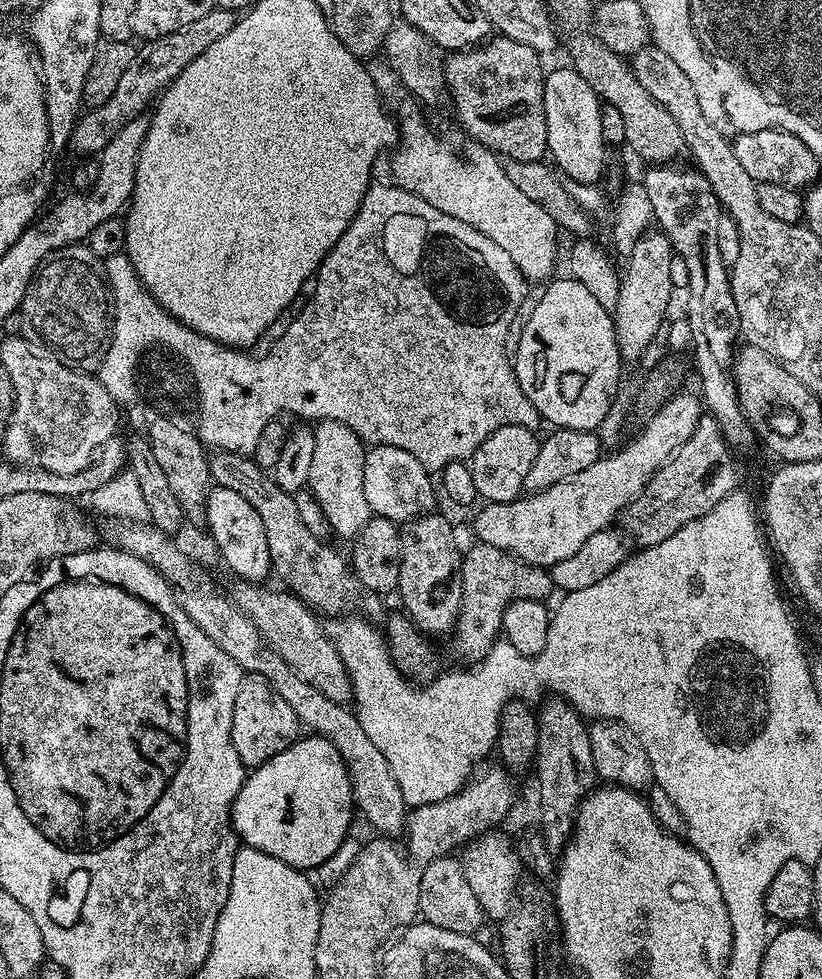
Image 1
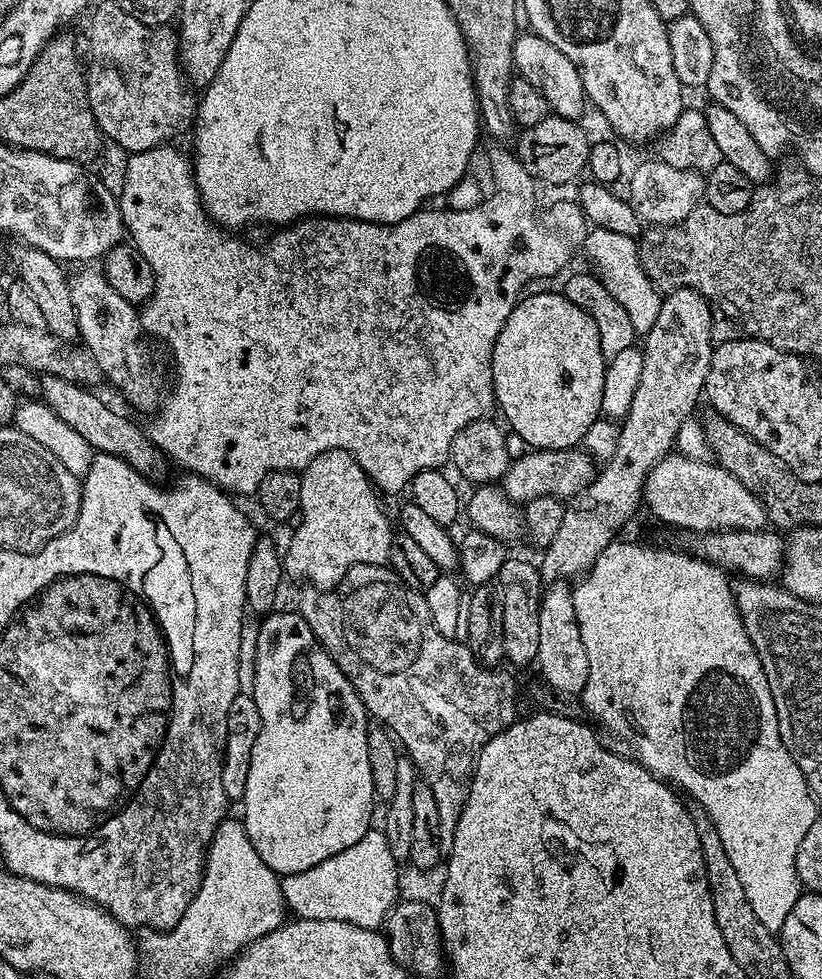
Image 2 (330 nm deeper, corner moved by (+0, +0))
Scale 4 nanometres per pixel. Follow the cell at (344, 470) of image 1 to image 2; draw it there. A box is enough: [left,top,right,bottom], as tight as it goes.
[282,448,394,590]

